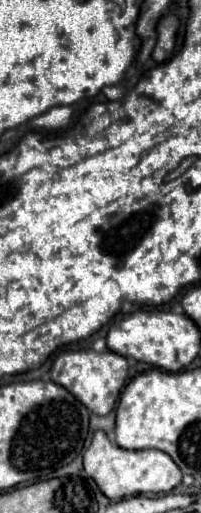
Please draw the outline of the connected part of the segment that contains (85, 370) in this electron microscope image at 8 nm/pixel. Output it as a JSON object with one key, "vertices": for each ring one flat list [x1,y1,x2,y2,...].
{"vertices":[[65,351,55,359,51,367,51,379,55,383,61,383,69,393,81,399,81,403,85,403,85,407,95,415,107,415,119,399,119,393,127,379,127,371,129,371,127,359,113,351,105,351,105,353]]}

